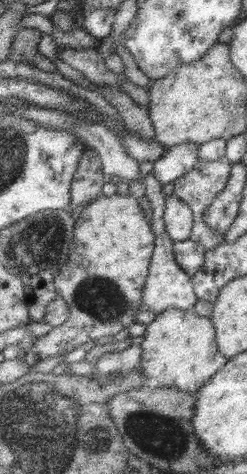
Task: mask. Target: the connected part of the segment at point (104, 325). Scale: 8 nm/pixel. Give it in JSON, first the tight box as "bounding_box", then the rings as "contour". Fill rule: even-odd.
{"bounding_box":[22,194,156,367],"contour":[[[132,194],[111,196],[101,195],[97,200],[88,204],[76,220],[75,237],[78,241],[74,254],[74,262],[67,262],[63,267],[63,278],[56,279],[58,293],[66,299],[70,308],[70,317],[59,326],[41,336],[35,341],[30,351],[22,357],[23,361],[32,367],[38,361],[72,353],[80,345],[88,341],[117,335],[126,327],[136,323],[136,315],[143,309],[143,296],[147,277],[151,272],[151,264],[156,249],[156,235],[152,230],[151,221],[146,219],[142,207],[138,204],[138,198]]]}

